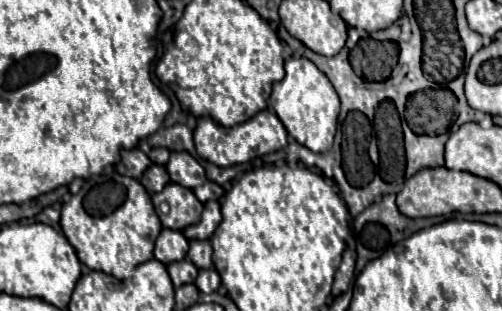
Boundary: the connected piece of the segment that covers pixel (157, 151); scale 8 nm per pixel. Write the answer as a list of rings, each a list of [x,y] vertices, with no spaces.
[[[154,147],[154,149],[150,149],[148,157],[150,157],[152,163],[156,163],[156,165],[166,165],[166,163],[168,163],[168,157],[170,157],[170,151],[164,149],[164,147]]]

